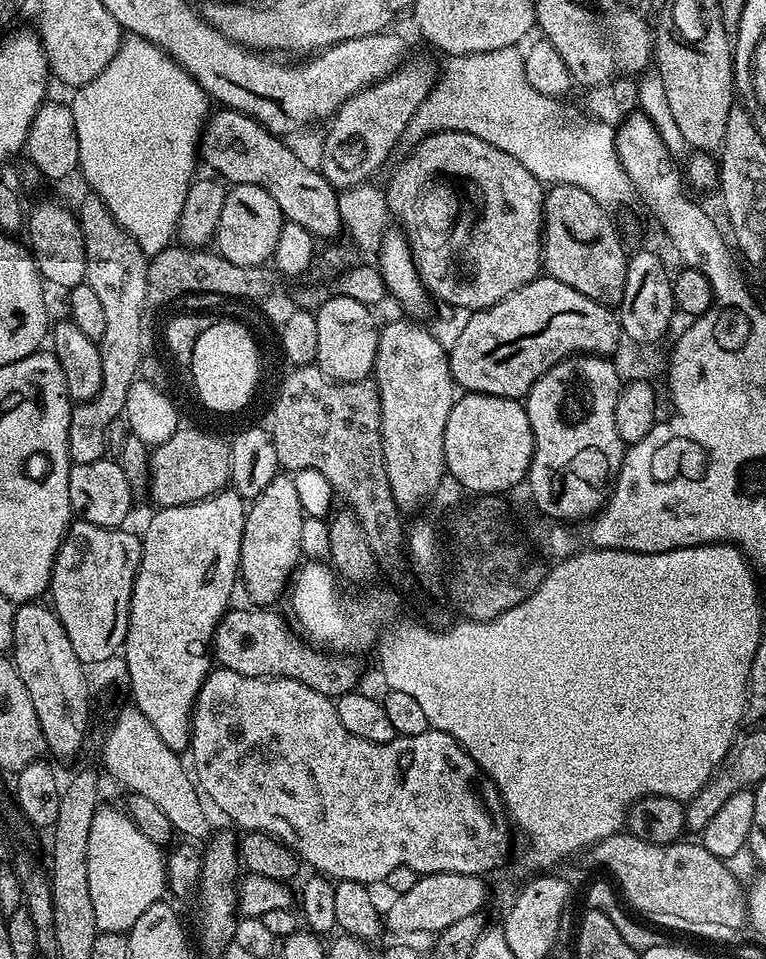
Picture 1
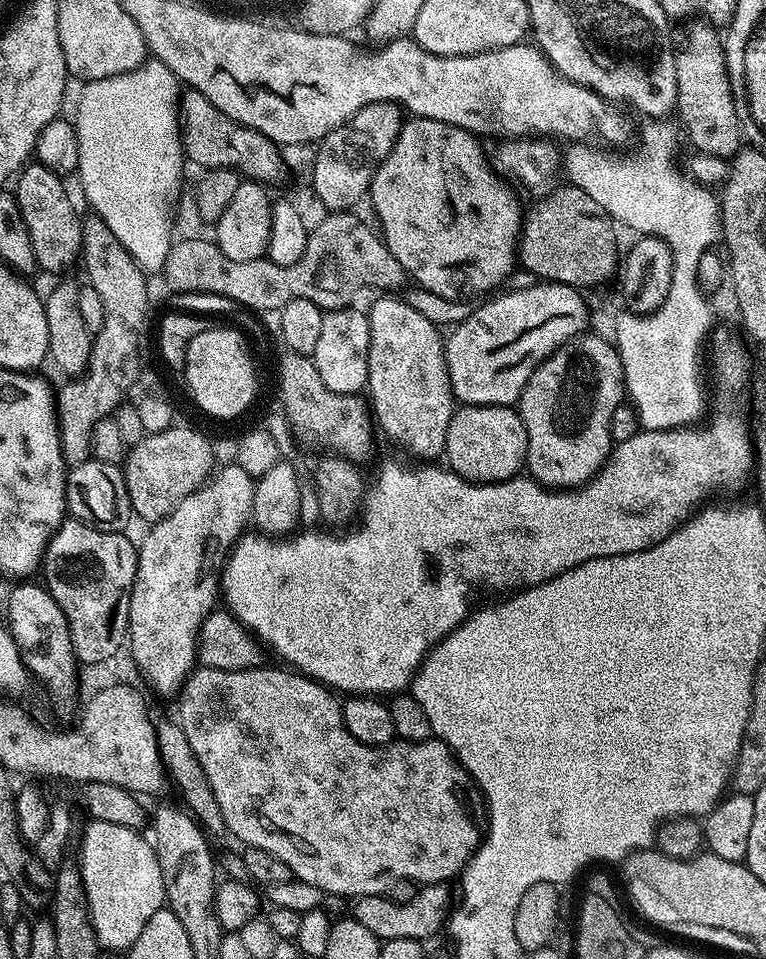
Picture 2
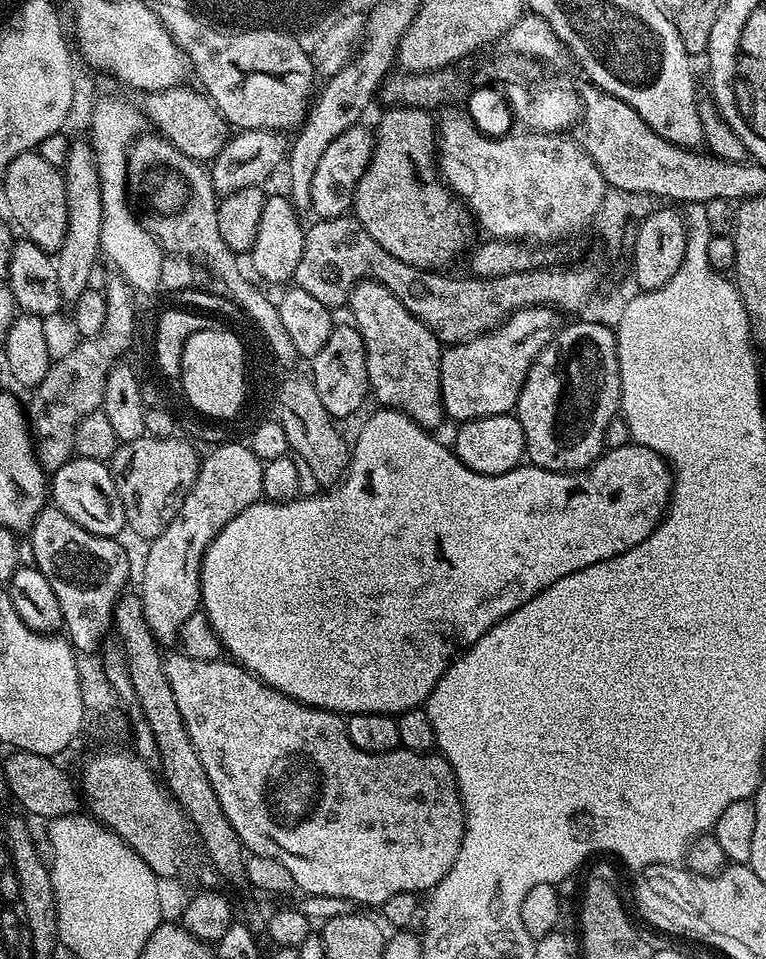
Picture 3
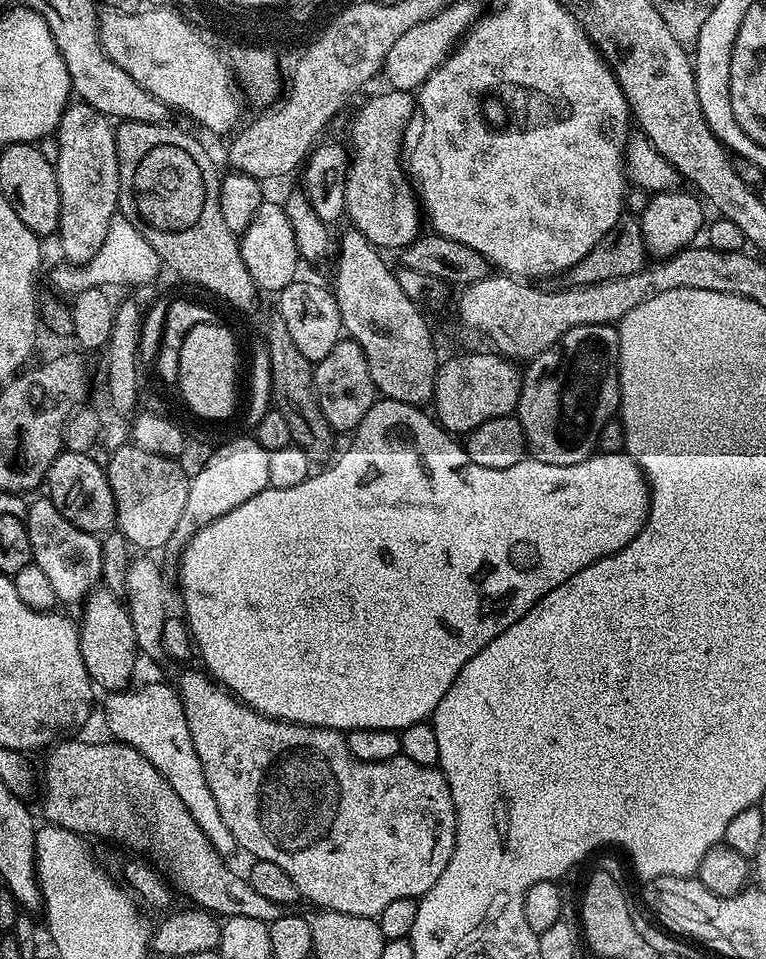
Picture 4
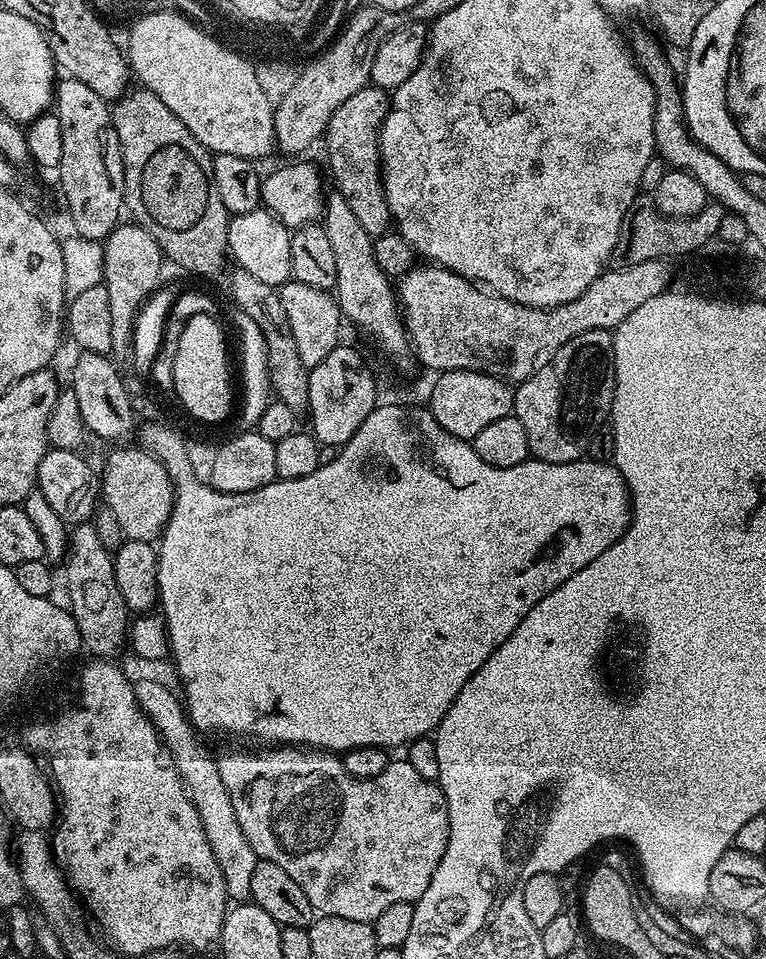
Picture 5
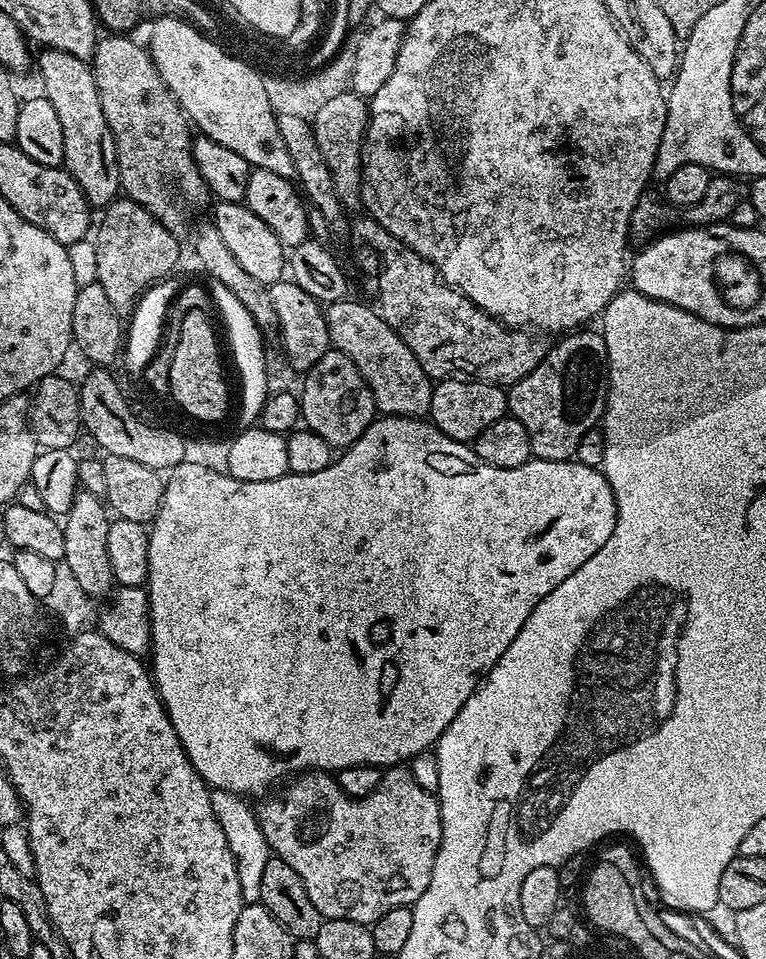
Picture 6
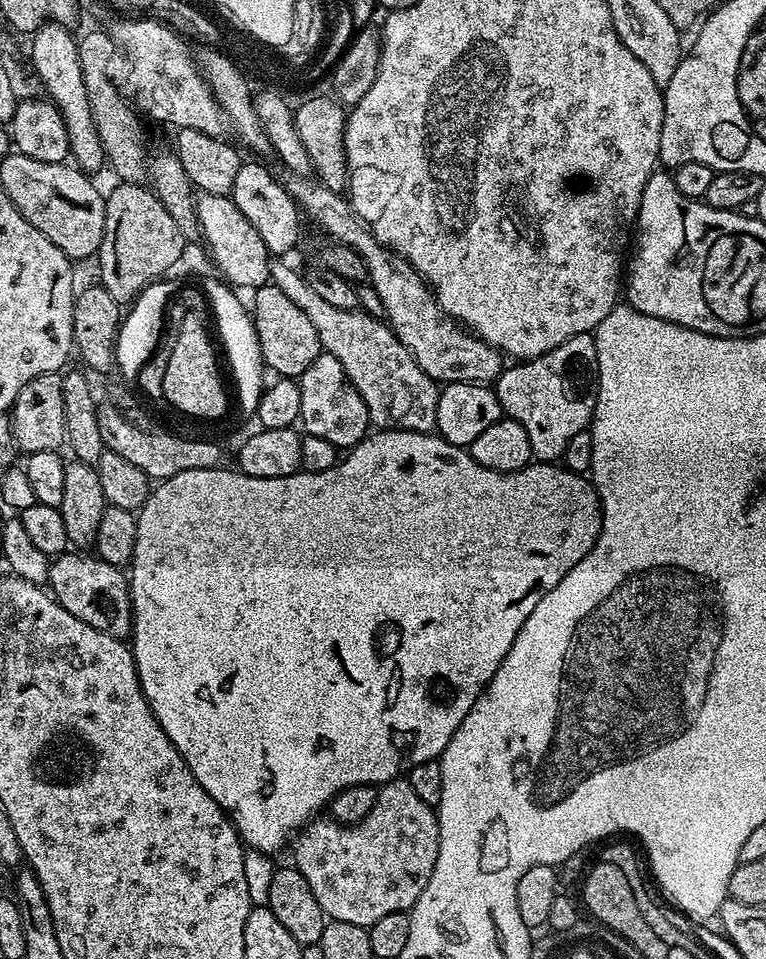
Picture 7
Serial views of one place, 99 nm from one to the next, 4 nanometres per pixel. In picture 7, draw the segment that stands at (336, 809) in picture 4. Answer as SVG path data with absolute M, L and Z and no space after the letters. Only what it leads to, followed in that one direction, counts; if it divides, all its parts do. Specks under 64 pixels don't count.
M407 779L391 780L377 791L374 810L360 822L345 826L331 818L313 818L300 829L295 837L296 860L294 867L310 882L318 906L322 906L328 920L354 922L354 926L370 927L378 918L395 912L408 912L416 905L418 894L426 890L440 845L440 818L437 809L422 802L414 794Z

